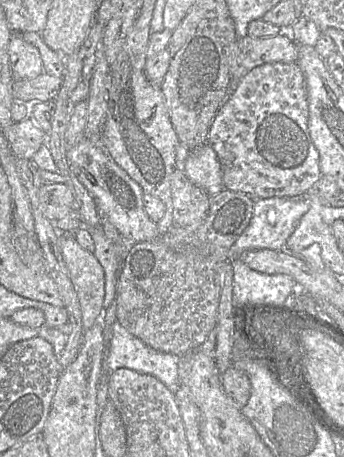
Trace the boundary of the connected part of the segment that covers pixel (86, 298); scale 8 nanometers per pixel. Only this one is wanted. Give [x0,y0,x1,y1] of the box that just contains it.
[58,233,104,335]

